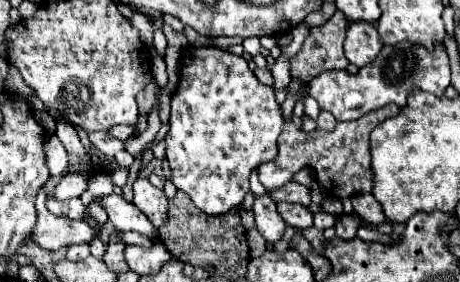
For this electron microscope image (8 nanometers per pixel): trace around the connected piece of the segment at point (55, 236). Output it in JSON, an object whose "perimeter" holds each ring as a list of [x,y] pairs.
{"perimeter":[[[40,191],[36,197],[38,221],[30,233],[32,241],[38,247],[46,251],[56,251],[72,243],[90,243],[96,237],[94,229],[86,221],[70,221],[66,217],[56,217],[46,209],[44,203],[46,203],[46,193]]]}

